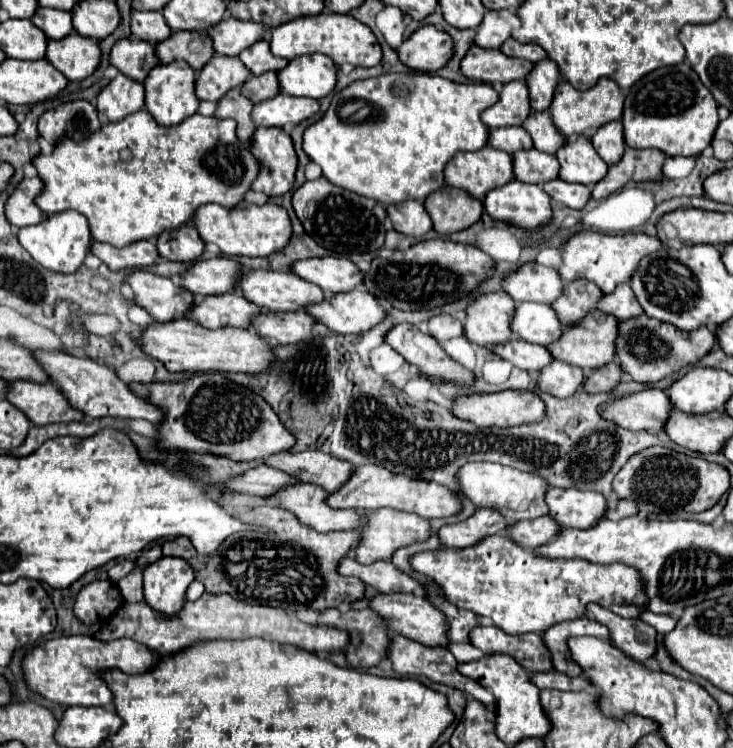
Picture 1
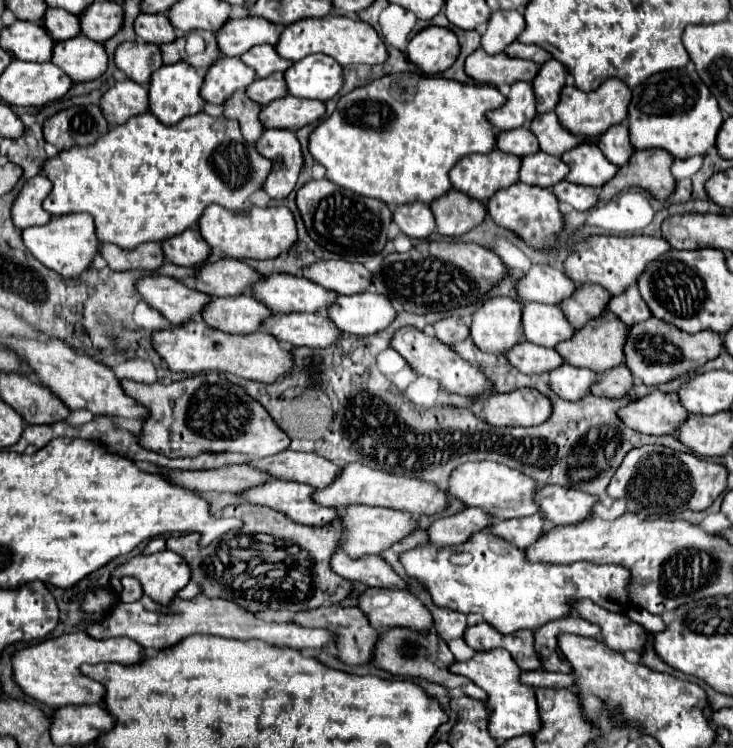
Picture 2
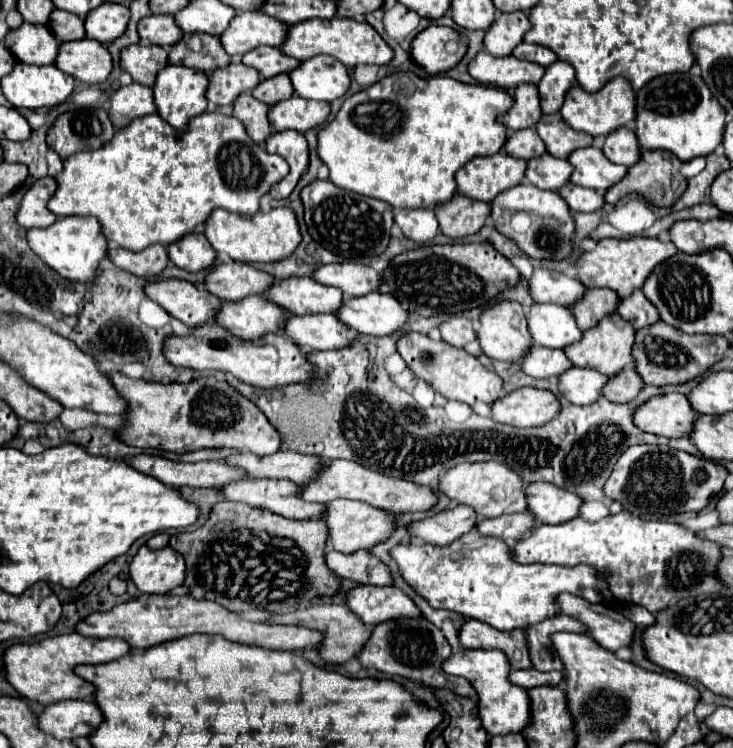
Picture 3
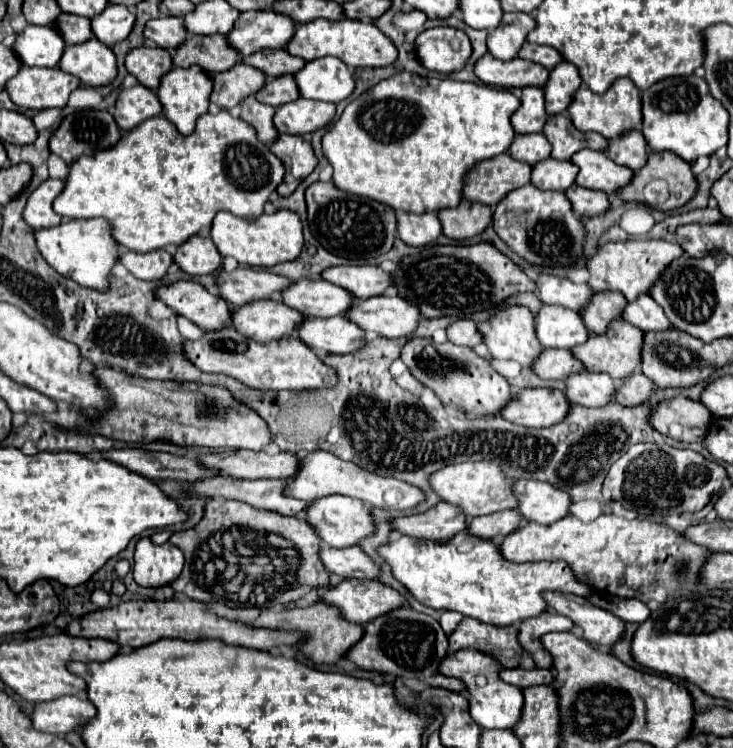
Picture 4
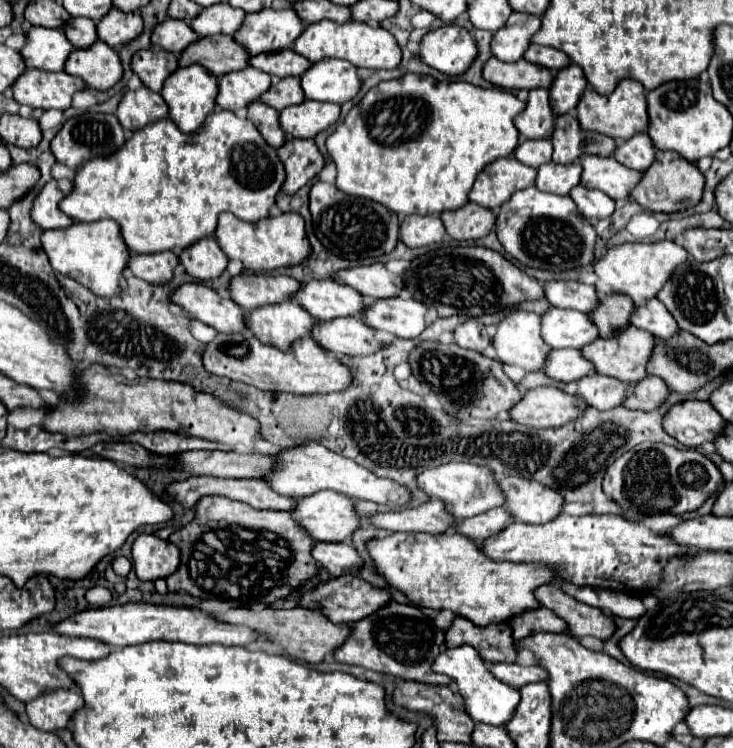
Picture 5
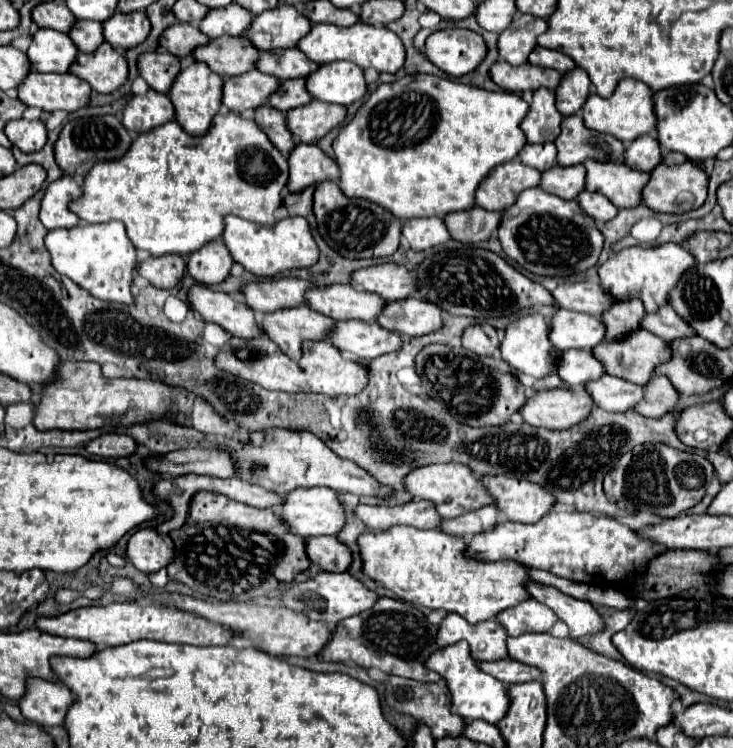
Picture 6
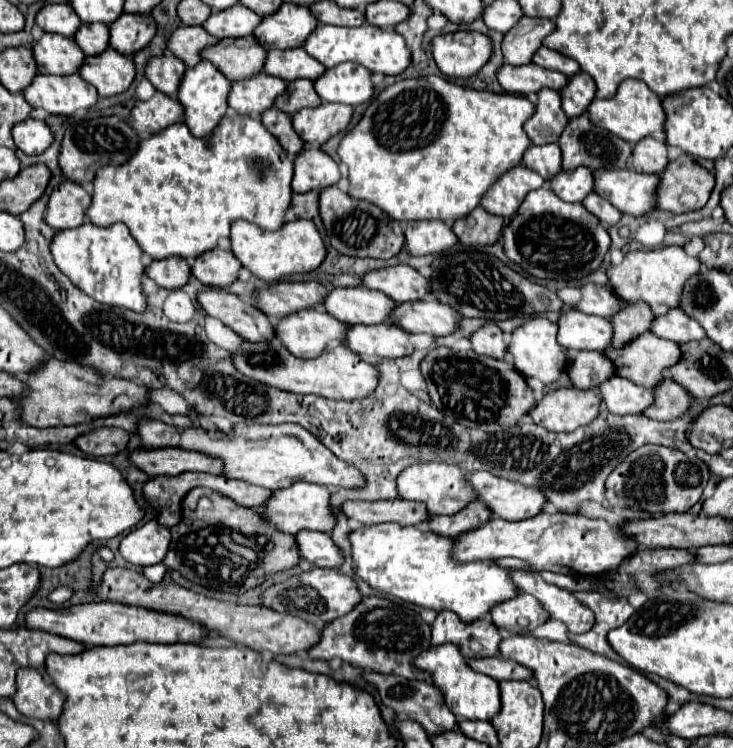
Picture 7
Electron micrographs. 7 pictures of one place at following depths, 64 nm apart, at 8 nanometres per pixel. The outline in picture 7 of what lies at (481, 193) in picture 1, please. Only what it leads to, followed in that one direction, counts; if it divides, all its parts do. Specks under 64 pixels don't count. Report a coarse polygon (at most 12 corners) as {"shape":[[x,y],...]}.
{"shape":[[516,166],[486,194],[490,214],[510,218],[544,178]]}

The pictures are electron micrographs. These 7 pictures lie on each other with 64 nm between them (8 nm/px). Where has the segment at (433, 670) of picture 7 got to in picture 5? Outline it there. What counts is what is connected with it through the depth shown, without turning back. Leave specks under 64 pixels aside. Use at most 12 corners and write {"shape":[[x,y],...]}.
{"shape":[[468,644],[442,650],[446,674],[474,722],[502,726],[520,702]]}

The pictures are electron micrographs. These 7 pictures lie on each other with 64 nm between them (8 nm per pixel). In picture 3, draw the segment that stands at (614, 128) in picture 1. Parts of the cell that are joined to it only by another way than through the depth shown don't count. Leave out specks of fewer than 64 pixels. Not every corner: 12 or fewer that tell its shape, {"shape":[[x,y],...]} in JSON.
{"shape":[[614,130],[602,152],[614,164],[638,164],[642,148],[636,132]]}

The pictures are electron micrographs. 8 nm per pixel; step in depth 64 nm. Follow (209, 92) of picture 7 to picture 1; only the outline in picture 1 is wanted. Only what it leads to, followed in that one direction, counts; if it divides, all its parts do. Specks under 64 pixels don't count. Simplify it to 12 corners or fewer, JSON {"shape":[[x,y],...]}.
{"shape":[[182,60],[146,78],[146,110],[162,126],[198,112],[196,72]]}

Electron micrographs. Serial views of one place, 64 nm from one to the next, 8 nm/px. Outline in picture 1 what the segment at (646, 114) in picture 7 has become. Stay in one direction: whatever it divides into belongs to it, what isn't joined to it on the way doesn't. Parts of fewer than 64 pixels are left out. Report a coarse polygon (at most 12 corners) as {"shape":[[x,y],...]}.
{"shape":[[612,78],[580,92],[562,80],[552,118],[564,136],[592,136],[622,118]]}

